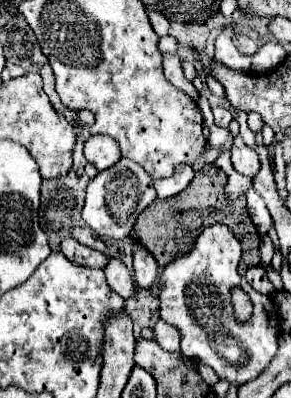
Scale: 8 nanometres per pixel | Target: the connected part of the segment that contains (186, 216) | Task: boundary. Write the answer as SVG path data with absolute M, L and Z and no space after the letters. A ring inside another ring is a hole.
M205 165L195 173L195 179L191 185L179 195L179 197L169 197L167 201L155 199L153 205L149 205L141 215L139 221L135 223L133 235L145 245L145 249L151 251L155 261L165 267L171 259L177 259L181 251L191 247L199 235L201 229L213 225L213 223L225 223L239 239L243 245L243 257L241 265L247 269L251 265L259 265L259 243L261 237L247 213L247 203L243 197L235 201L225 199L225 183L227 175L225 171L217 169L215 165ZM213 211L213 213L211 213Z

